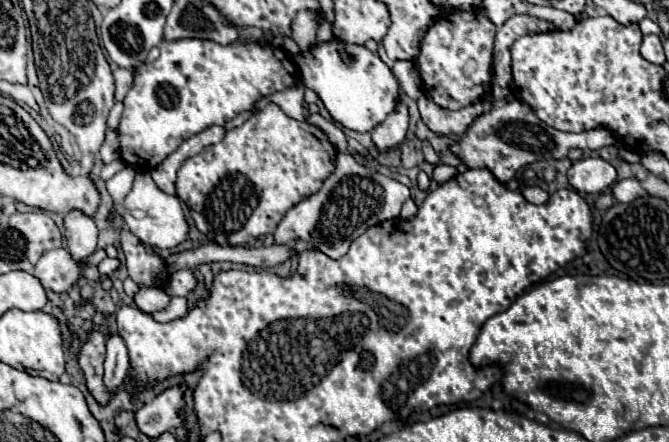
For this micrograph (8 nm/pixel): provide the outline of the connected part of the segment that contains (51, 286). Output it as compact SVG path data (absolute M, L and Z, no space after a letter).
M55 248L39 258L33 276L41 282L45 290L61 294L67 292L79 280L81 272L83 270L77 266L77 262L73 262L65 248Z

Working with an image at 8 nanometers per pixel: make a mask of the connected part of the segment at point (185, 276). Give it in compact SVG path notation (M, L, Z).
M177 270L175 274L171 274L171 278L163 290L169 296L187 296L195 288L197 288L197 280L195 280L193 270Z

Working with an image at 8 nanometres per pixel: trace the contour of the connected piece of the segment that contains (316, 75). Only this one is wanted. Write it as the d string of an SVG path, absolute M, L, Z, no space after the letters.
M339 40L321 42L293 58L301 82L317 92L325 108L345 128L355 132L369 132L385 120L385 116L397 104L399 84L387 64L377 54L371 54L365 46L345 44Z

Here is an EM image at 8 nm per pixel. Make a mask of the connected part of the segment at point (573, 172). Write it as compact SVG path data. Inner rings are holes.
M591 156L573 162L571 168L567 170L567 178L577 192L597 194L615 184L617 172L603 158Z

